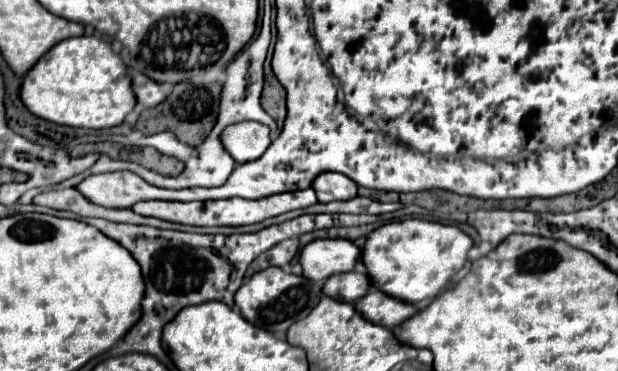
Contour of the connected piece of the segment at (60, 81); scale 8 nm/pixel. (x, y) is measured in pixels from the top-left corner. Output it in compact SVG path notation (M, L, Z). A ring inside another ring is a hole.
M78 36L58 42L24 76L20 96L34 116L70 128L114 128L136 106L128 68L110 42L98 36Z

